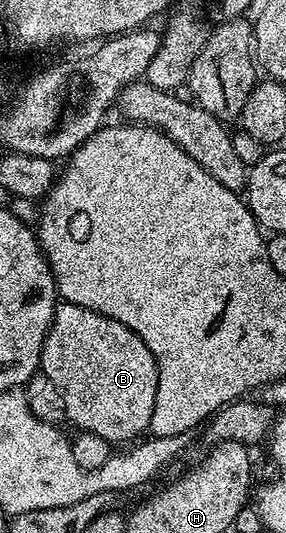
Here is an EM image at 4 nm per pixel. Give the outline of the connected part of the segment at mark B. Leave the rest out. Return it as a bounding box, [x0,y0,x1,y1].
[40,304,157,443]

